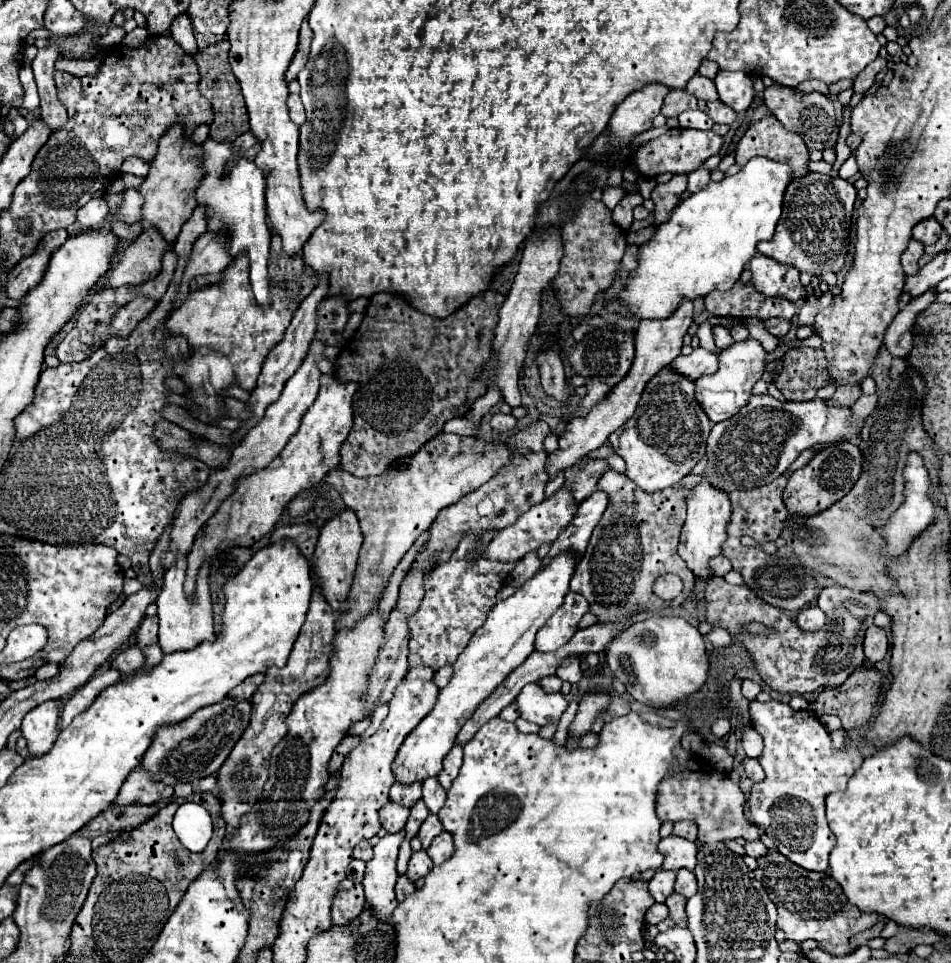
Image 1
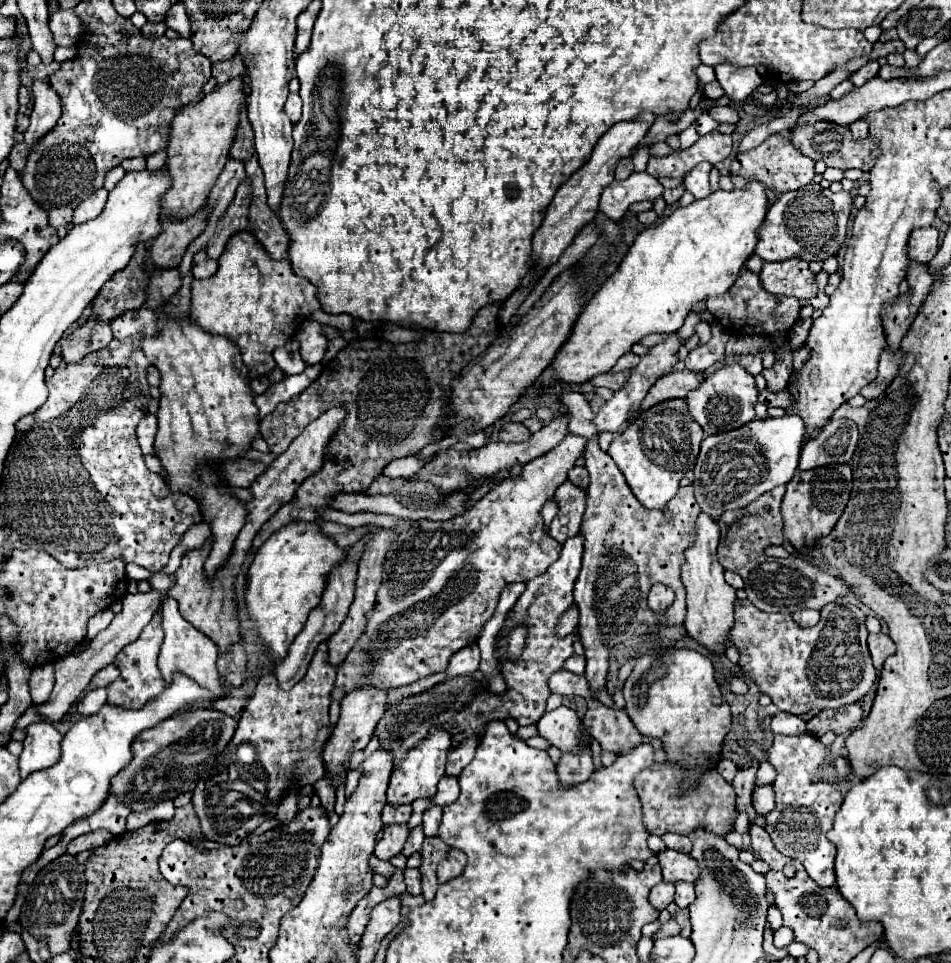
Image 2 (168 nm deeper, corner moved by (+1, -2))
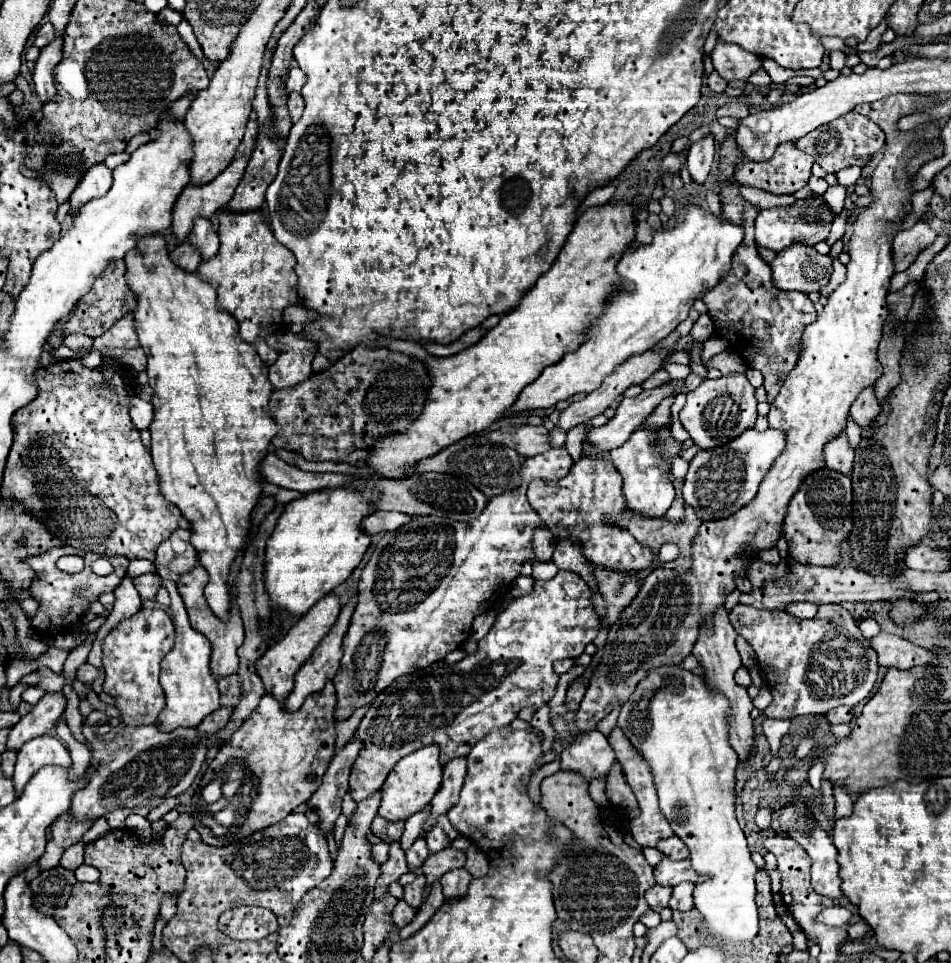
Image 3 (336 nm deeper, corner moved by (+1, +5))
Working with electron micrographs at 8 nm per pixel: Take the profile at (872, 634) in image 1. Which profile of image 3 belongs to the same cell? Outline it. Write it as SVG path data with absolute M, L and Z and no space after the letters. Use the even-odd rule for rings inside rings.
M884 631L872 637L870 645L878 653L878 663L884 667L910 669L914 665L924 665L932 657L928 649L922 649L904 637L890 635Z

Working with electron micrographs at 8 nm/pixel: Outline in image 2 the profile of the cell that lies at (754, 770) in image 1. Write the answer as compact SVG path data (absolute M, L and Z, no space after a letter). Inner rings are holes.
M760 786L754 790L752 796L752 806L758 816L766 816L774 808L774 792L770 786Z

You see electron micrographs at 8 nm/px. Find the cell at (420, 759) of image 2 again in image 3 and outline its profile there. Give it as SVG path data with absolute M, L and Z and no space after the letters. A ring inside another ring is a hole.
M432 743L432 745L426 745L406 757L402 757L394 765L394 769L388 773L388 779L382 785L382 803L380 803L378 815L386 817L388 821L396 821L396 819L406 821L412 813L416 813L424 805L428 805L442 783L442 765L438 761L438 755L440 755L440 749L438 749L438 745Z

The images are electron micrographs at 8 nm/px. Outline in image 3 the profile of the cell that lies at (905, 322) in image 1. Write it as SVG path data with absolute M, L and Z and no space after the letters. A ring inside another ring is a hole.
M866 387L858 395L858 399L850 407L850 415L852 415L852 419L856 419L858 425L862 425L862 427L870 425L874 415L878 415L878 399L874 395L874 387Z

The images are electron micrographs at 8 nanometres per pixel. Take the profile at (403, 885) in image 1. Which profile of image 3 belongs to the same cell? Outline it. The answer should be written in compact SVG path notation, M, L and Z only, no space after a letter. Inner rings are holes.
M400 899L400 901L396 903L394 911L392 911L392 921L394 921L398 927L404 927L404 925L408 925L412 919L414 919L414 909L412 909L404 899Z

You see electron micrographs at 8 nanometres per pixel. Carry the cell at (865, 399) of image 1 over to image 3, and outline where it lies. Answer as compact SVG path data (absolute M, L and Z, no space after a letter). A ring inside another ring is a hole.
M842 431L832 441L826 443L826 447L824 447L824 463L826 463L828 469L836 469L840 473L850 475L852 461L854 461L854 449L848 443L846 431Z

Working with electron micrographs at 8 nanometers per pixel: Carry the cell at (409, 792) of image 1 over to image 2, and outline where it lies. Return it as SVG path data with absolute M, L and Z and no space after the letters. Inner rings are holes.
M386 804L384 810L382 810L382 826L388 828L388 826L394 826L394 824L406 824L410 820L410 814L412 814L410 804L406 804L406 806Z

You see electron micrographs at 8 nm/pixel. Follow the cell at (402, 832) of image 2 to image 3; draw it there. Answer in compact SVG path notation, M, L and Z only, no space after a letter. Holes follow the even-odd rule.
M392 841L390 843L390 855L388 859L382 863L382 875L378 877L378 885L376 885L376 897L380 897L382 893L386 893L388 885L392 881L398 881L398 877L402 873L408 871L408 865L406 865L406 859L404 859L404 853L402 853L402 847L400 847L400 841Z

